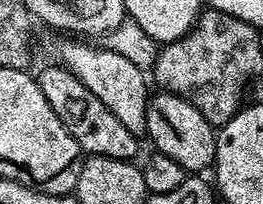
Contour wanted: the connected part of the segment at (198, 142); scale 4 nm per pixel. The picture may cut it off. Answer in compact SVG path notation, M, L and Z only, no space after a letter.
M157 92L148 102L148 114L146 121L148 123L147 140L152 140L155 152L162 155L170 155L170 159L174 159L174 163L182 163L182 167L192 175L200 175L205 171L211 170L216 160L216 139L217 130L202 115L202 111L198 111L198 107L191 105L186 99L182 99L173 93Z

